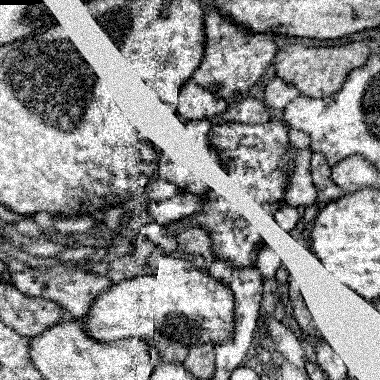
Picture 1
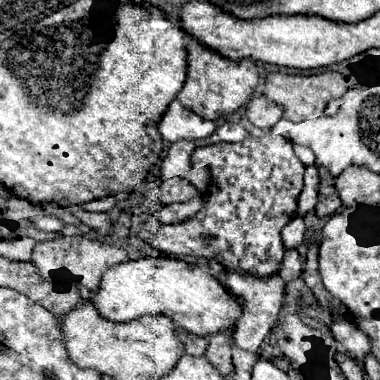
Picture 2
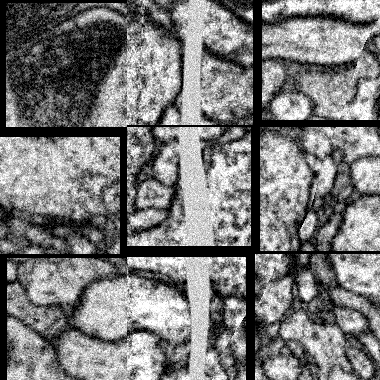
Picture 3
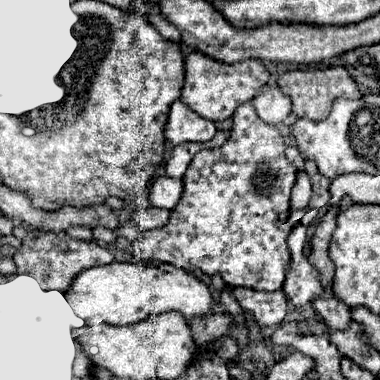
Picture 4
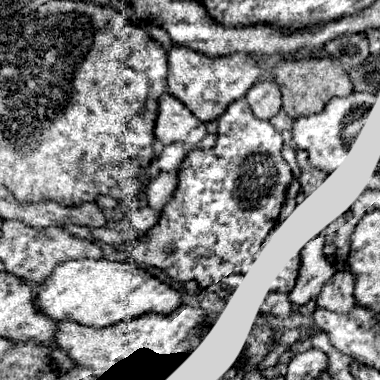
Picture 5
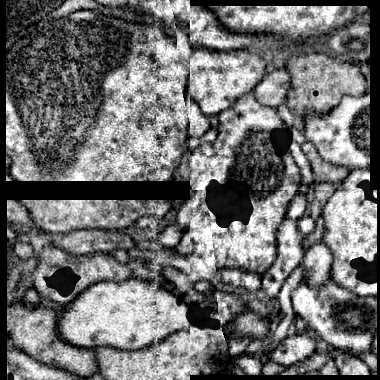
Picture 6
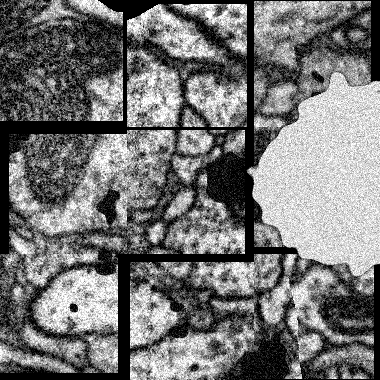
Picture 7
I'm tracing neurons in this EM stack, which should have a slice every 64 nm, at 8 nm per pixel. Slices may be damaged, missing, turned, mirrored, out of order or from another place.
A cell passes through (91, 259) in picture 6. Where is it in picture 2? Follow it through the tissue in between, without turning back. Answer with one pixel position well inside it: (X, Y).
(83, 261)

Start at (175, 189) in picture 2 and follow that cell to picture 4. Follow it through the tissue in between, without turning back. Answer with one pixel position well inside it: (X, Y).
(164, 194)

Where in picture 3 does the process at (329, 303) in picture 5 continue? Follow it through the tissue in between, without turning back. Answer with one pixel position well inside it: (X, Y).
(353, 323)

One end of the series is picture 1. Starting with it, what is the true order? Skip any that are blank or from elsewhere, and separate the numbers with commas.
1, 2, 3, 4, 5, 6, 7

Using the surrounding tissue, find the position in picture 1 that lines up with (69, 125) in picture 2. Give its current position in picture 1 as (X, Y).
(63, 145)

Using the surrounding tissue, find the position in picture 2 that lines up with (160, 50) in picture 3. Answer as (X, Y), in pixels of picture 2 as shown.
(160, 46)

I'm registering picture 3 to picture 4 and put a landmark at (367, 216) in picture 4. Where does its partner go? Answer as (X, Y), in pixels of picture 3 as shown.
(378, 206)

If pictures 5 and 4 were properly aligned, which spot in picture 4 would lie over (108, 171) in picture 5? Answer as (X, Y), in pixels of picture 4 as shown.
(121, 176)

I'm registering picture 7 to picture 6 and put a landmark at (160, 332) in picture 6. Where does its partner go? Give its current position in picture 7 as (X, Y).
(154, 333)

